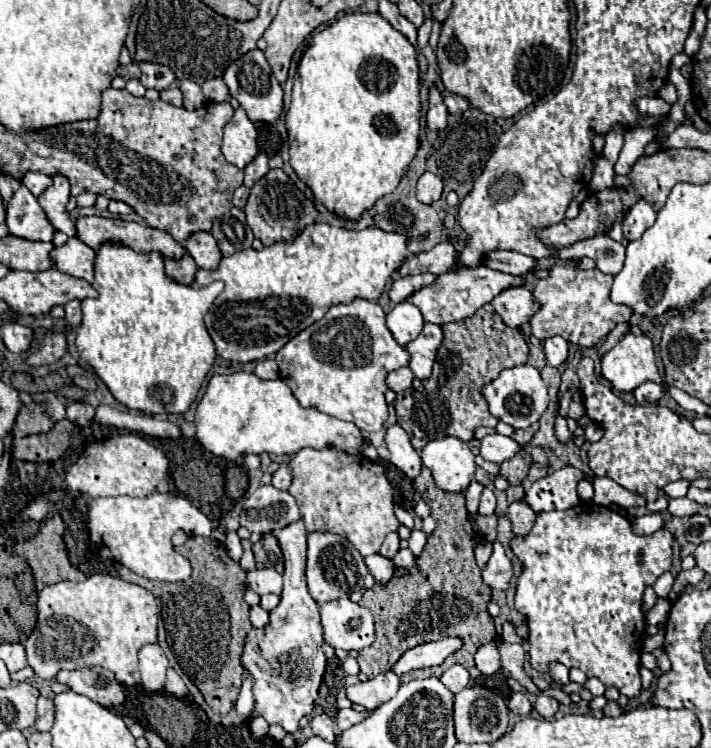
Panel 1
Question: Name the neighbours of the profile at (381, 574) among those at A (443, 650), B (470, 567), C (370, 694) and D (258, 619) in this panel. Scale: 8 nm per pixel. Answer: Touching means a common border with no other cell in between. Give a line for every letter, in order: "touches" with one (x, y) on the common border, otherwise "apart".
A: apart
B: touches (387, 580)
C: apart
D: apart

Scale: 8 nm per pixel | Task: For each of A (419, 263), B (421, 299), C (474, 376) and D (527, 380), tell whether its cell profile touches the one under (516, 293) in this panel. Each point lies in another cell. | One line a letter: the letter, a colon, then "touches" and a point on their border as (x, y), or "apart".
A: apart
B: touches (504, 289)
C: touches (502, 318)
D: apart

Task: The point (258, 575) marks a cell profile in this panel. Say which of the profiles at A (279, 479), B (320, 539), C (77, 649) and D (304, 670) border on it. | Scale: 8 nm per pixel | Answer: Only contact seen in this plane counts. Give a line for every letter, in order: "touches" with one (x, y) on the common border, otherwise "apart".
A: apart
B: apart
C: apart
D: touches (283, 583)

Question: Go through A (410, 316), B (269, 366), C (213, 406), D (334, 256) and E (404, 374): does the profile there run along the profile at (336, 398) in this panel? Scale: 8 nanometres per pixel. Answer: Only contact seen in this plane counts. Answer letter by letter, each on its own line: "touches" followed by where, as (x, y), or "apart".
A: touches (391, 334)
B: touches (277, 368)
C: touches (320, 410)
D: touches (322, 318)
E: touches (390, 371)

